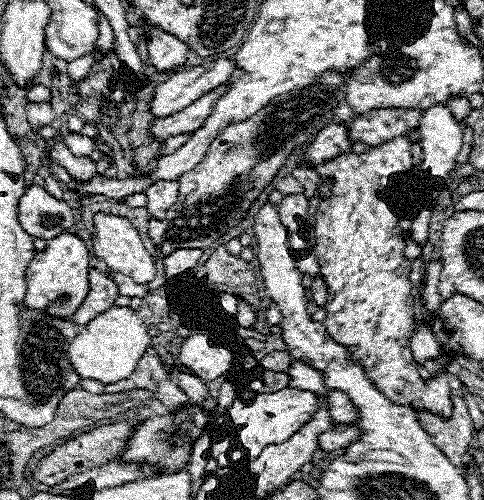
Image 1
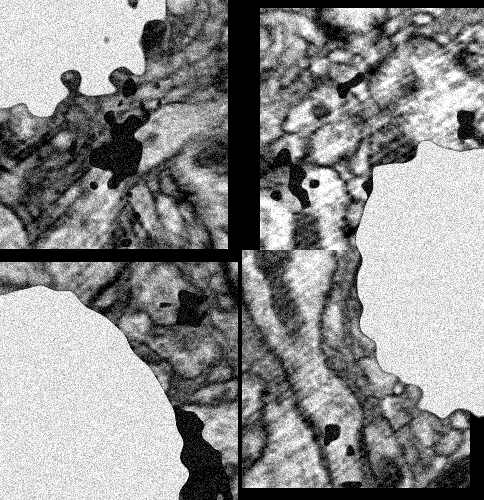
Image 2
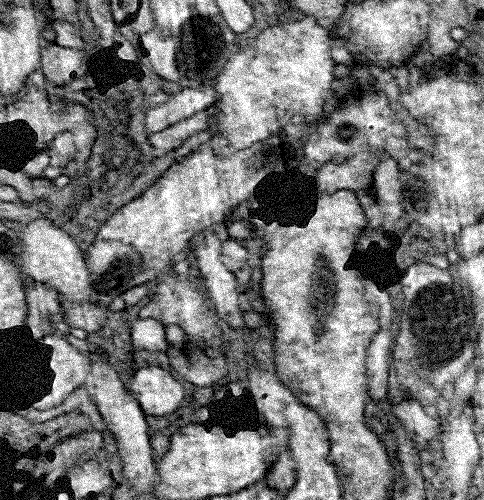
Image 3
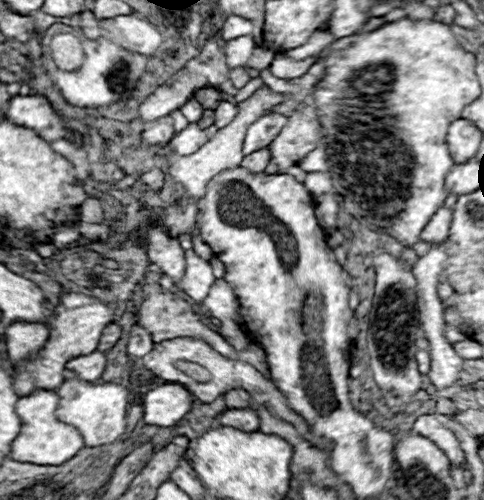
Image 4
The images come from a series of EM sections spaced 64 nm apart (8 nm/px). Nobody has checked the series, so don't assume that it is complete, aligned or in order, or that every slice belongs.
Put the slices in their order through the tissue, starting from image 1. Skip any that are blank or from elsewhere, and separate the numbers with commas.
1, 3, 2, 4

